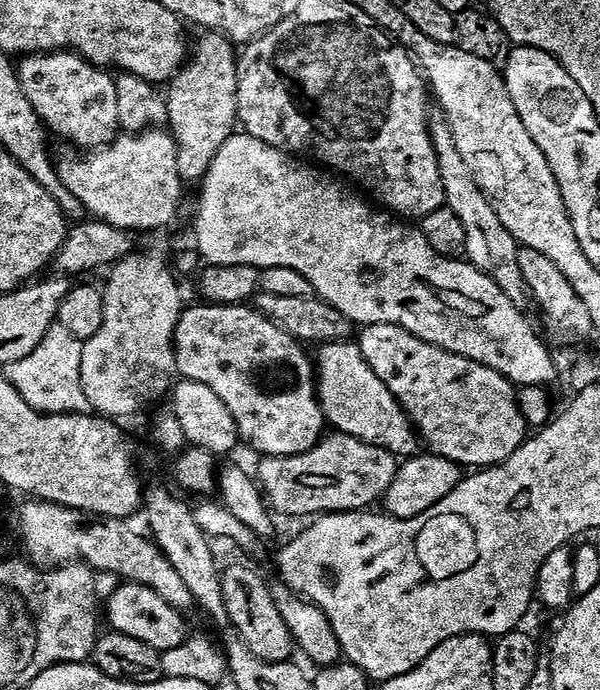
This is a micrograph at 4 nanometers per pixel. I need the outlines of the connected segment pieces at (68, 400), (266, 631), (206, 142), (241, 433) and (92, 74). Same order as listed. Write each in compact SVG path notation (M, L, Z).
M54 323L50 330L26 354L26 358L18 358L18 362L3 365L2 375L13 384L32 408L42 412L87 412L88 399L82 390L82 342L66 326Z
M232 564L220 573L222 602L236 633L254 654L264 660L286 660L294 651L294 641L283 616L270 596L269 581L263 580L248 564Z
M208 30L200 35L204 36L197 38L193 48L191 45L190 55L187 57L186 63L172 77L166 88L168 101L166 124L176 139L178 174L181 181L184 182L203 180L214 154L218 154L218 150L226 142L228 136L232 135L238 124L236 118L236 62L238 56L235 51L232 53L233 41L229 40L224 33L215 30Z
M195 302L183 309L176 323L172 345L176 370L183 379L202 382L226 402L234 418L237 437L264 456L289 456L310 450L326 432L326 417L316 396L314 360L305 345L262 315L259 308L243 304Z
M71 50L37 52L25 55L21 60L24 61L19 61L18 71L22 90L26 94L26 98L30 98L30 106L34 106L40 119L55 135L57 132L58 135L65 136L66 139L73 140L76 144L81 144L81 149L84 150L100 148L116 139L120 119L118 118L116 82L111 71L90 63L89 60Z

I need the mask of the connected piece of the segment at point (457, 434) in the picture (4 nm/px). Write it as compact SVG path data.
M366 324L359 329L360 337L358 343L362 354L366 358L366 362L370 366L370 370L374 370L374 374L378 374L378 378L382 378L382 382L386 382L386 386L390 390L390 394L394 394L394 398L404 407L404 412L410 417L413 425L423 440L425 445L429 444L431 451L438 456L444 456L454 463L467 466L487 466L489 464L497 464L506 458L510 458L510 454L514 454L514 450L518 450L518 446L526 438L526 423L523 418L522 410L519 409L517 400L517 385L505 378L498 370L494 370L490 366L486 366L482 362L474 362L470 358L466 358L462 354L454 354L445 348L434 346L430 342L426 342L422 338L418 338L414 334L410 334L400 324Z

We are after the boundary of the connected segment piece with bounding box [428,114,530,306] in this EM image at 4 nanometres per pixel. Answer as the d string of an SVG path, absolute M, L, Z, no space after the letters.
M436 114L429 119L428 129L434 142L434 152L438 158L438 172L442 174L442 190L445 205L458 214L462 222L462 230L466 230L466 246L464 256L468 263L482 270L510 298L510 302L524 306L529 303L530 293L522 278L522 270L518 270L518 245L510 230L502 226L498 214L494 214L494 206L478 190L478 182L474 182L474 174L470 174L470 166L462 162L462 154L458 154L458 146L454 146L454 134L444 120L443 115Z

